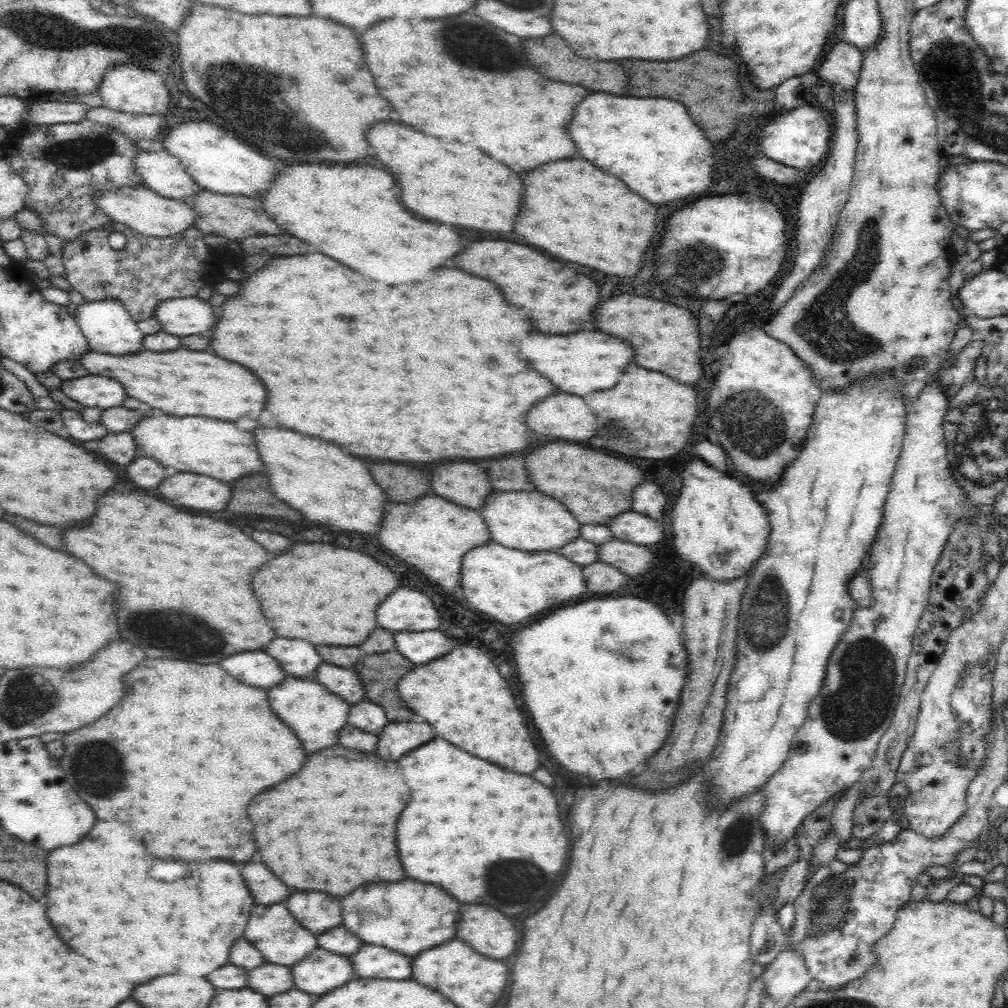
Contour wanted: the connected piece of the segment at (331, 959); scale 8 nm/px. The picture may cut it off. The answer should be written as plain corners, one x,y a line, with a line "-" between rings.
318,947
290,970
293,988
306,994
324,994
354,978
349,957

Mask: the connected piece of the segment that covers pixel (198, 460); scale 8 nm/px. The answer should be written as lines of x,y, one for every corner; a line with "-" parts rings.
154,411
142,415
128,431
137,454
156,460
164,468
174,468
182,473
204,474
220,482
232,481
246,472
263,472
252,434
238,430
233,422
204,416
175,417

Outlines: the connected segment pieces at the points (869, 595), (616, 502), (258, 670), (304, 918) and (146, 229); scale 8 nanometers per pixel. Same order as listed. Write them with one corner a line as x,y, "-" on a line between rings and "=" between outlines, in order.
872,546
866,550
862,566
854,572
854,576
848,580
848,597
850,597
853,608
869,608
874,606
875,595
871,574
869,574
871,562
870,556
873,554
=
550,442
532,448
524,454
524,468
532,486
562,502
580,524
604,524
606,518
610,520
628,510
630,490
642,480
636,466
566,442
=
251,650
232,654
219,662
230,676
240,683
259,689
269,689
287,678
278,663
270,658
264,650
=
294,892
286,898
288,914
314,935
330,930
340,922
340,906
336,898
318,892
=
143,185
96,189
91,194
91,201
96,209
108,217
110,221
125,224
132,230
146,236
166,238
192,227
194,220
196,220
196,215
185,201
164,198

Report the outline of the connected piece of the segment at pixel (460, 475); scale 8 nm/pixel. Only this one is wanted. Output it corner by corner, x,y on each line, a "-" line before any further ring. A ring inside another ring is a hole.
442,464
434,466
430,472
432,492
440,498
448,498
464,508
480,508
486,494
490,494
490,484
486,474
476,464

